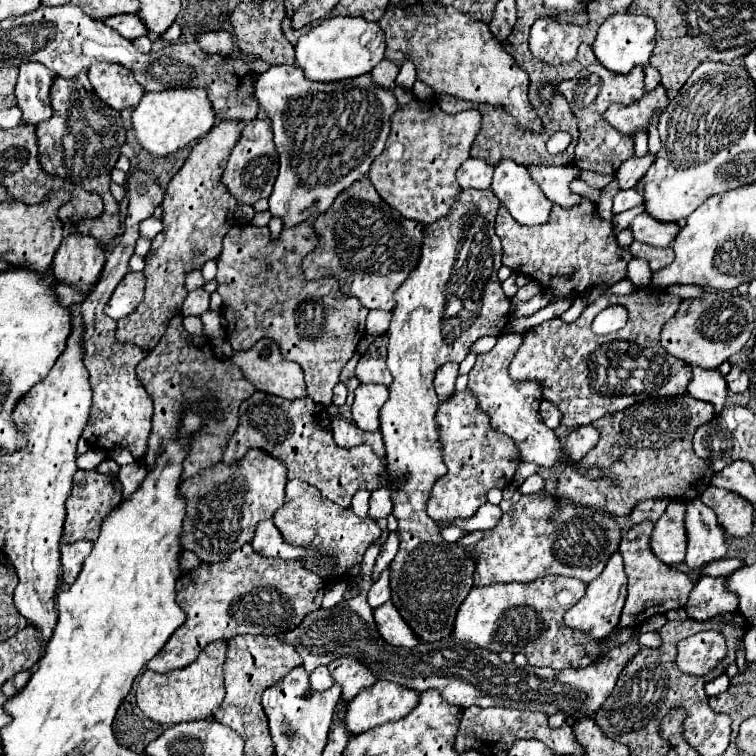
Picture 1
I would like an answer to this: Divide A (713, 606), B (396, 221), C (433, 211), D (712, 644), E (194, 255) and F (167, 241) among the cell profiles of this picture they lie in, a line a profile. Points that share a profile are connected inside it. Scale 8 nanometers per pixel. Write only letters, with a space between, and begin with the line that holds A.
A
B
C
D
E F

